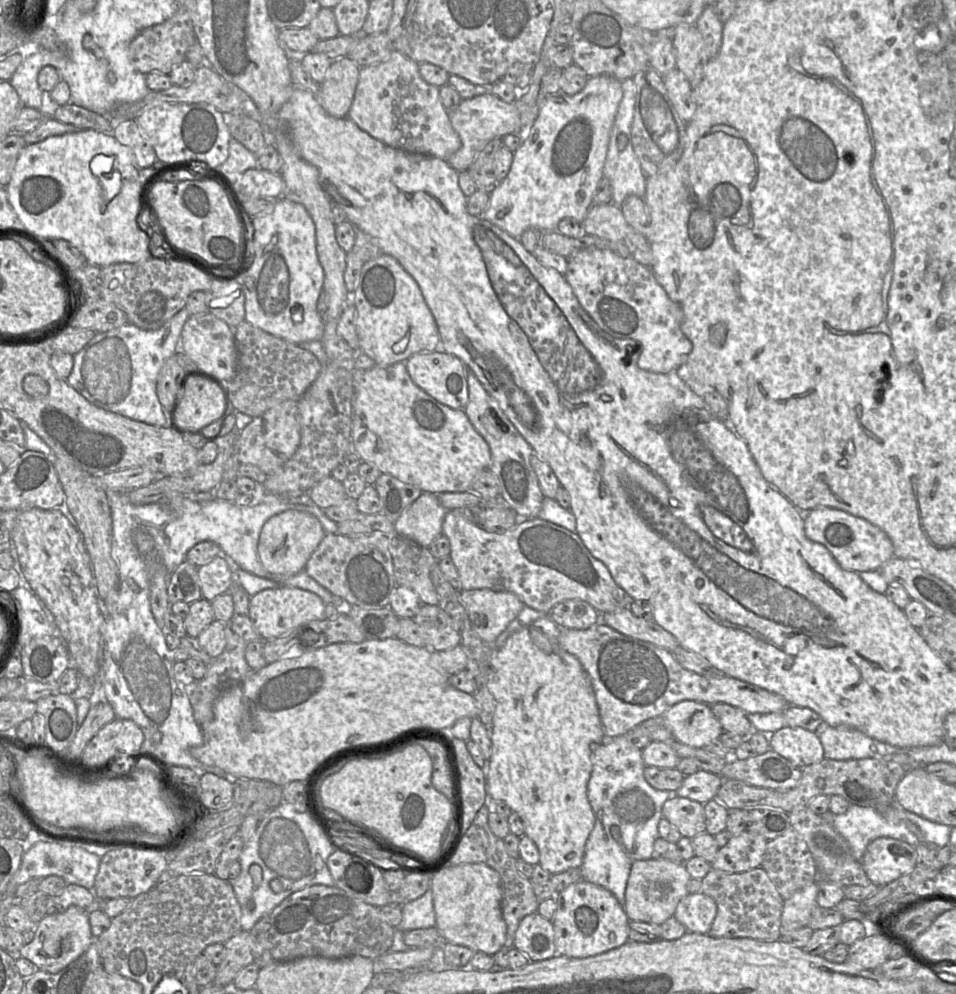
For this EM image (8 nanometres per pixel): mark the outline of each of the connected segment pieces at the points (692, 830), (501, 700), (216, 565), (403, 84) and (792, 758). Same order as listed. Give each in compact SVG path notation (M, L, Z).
M677 796L667 800L662 808L662 815L680 834L687 838L706 832L704 804L689 798Z
M544 614L530 625L522 626L507 639L503 647L493 653L490 660L490 680L488 682L488 688L494 696L496 706L491 724L492 754L489 760L485 760L482 767L487 782L487 793L492 799L505 802L512 811L520 816L524 824L525 835L538 848L539 865L552 875L570 868L579 868L583 863L585 845L596 822L587 792L593 769L593 751L607 740L604 735L592 682L579 660L561 647L560 632L561 628L550 618L550 615Z
M224 556L215 557L207 565L198 568L203 599L212 601L217 596L230 591L235 576Z
M394 49L387 60L360 68L347 117L386 145L447 160L461 147L461 140L441 102L439 89L422 78L419 63Z
M786 726L775 731L769 745L771 750L799 768L818 763L825 758L818 734L799 727Z

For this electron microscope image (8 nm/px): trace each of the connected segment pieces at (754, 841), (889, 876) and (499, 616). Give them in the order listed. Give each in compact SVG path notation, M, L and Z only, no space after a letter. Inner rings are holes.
M743 831L732 836L728 843L719 848L711 868L727 873L740 873L761 866L767 840L756 832Z
M879 837L869 843L861 863L870 882L881 887L914 870L915 847L894 838Z
M471 589L459 593L472 629L486 644L493 644L525 606L517 595L506 591Z

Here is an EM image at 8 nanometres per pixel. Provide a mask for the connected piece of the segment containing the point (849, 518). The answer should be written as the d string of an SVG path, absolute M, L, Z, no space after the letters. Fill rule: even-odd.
M817 507L804 513L804 530L808 539L824 545L847 571L879 570L894 557L893 543L882 529L840 509Z

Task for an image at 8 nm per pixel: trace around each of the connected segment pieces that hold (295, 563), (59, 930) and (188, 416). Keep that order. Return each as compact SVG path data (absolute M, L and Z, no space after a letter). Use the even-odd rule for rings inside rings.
M288 510L269 518L258 540L258 557L270 573L294 576L305 570L307 562L324 538L320 521L311 513Z
M70 906L63 913L55 913L53 915L46 915L35 927L35 937L27 944L24 944L19 951L19 955L33 962L36 967L48 973L58 973L69 964L80 957L88 948L88 946L94 941L94 937L91 933L89 924L88 911L79 908L77 906Z
M191 377L171 409L171 425L183 432L199 432L226 411L222 390L202 377Z

